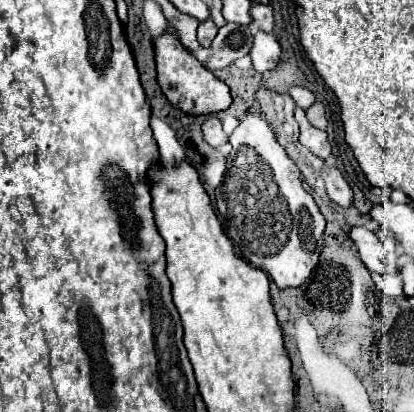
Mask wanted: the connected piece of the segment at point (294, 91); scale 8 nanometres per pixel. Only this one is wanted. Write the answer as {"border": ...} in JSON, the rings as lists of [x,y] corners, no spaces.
{"border":[[[294,85],[294,87],[290,87],[288,93],[290,93],[292,99],[296,101],[296,105],[302,107],[302,109],[308,109],[308,107],[316,101],[314,93],[312,93],[310,89],[306,89],[306,87],[298,87],[298,85]]]}

